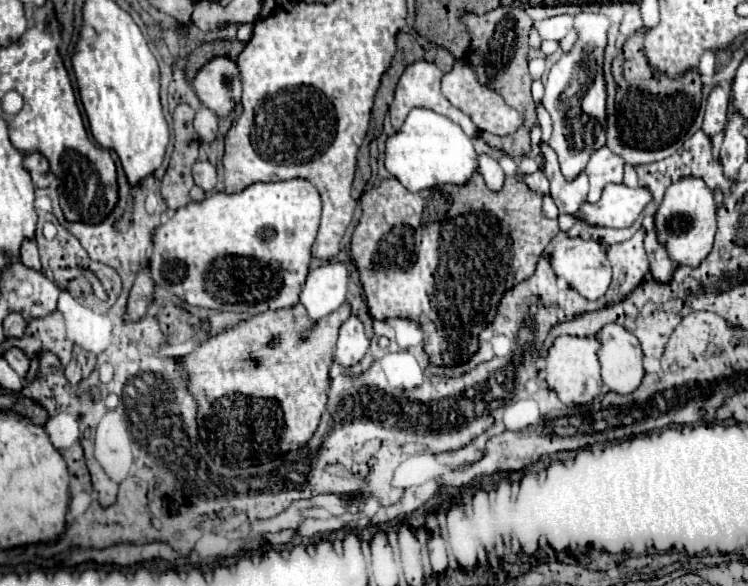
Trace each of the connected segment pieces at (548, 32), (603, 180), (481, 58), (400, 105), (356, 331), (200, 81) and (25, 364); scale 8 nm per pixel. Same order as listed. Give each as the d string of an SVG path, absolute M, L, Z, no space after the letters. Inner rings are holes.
M554 16L538 22L538 34L542 40L562 40L572 30L574 16Z
M604 146L604 148L596 150L596 154L592 154L592 158L590 158L590 162L588 162L584 172L590 178L588 202L598 202L606 184L610 184L610 182L620 184L622 182L624 162L620 162L620 158L616 158L616 154L612 154Z
M498 6L496 10L490 10L488 14L474 14L466 12L460 16L460 20L470 30L470 50L464 54L464 60L476 70L476 78L482 86L488 86L496 90L504 102L518 110L524 116L524 126L520 126L514 134L508 136L496 136L490 132L480 132L480 138L494 150L502 150L508 156L524 156L530 152L530 130L536 124L536 106L530 94L530 76L528 76L528 34L532 28L532 18L524 14L524 10L514 6Z
M422 60L422 62L414 62L414 64L406 66L406 70L402 72L397 83L394 99L389 107L391 124L395 132L400 130L400 126L404 124L404 120L406 120L406 116L408 116L408 112L410 112L412 108L428 108L428 110L434 110L436 114L442 114L442 116L450 118L452 122L456 122L456 124L464 130L464 134L466 134L468 138L476 138L476 136L478 136L480 130L478 130L476 124L470 120L470 116L466 116L462 110L454 108L454 106L442 96L442 92L440 92L440 80L442 80L442 70L440 70L436 64L432 64L432 62L424 62L424 60Z
M350 316L348 322L344 322L344 326L340 328L334 362L342 368L350 368L364 358L364 354L368 352L368 346L370 346L370 340L364 334L362 322L358 318Z
M218 56L202 66L192 80L192 86L202 106L210 108L218 116L228 116L242 96L238 66L224 56Z
M10 348L10 350L4 354L4 360L12 366L12 370L14 370L20 378L26 378L28 368L30 368L30 360L28 360L28 356L26 356L20 348Z

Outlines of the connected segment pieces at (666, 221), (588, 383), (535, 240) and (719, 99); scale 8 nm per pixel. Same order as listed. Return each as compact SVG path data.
M680 178L672 184L654 216L658 242L666 248L668 256L678 266L700 266L700 262L710 254L714 234L716 234L716 204L714 194L700 182L700 178Z
M560 336L552 344L546 356L546 382L554 392L558 392L558 398L564 404L588 404L600 396L602 378L600 378L598 350L600 350L598 338Z
M476 174L468 186L438 186L436 190L408 192L396 178L382 180L364 192L362 218L352 236L352 258L366 296L368 314L374 320L408 318L424 332L424 352L434 366L458 366L478 352L480 332L486 330L504 292L528 280L550 240L560 232L556 220L542 216L542 196L516 178L506 178L500 192L486 188Z
M716 86L710 92L706 114L704 114L704 124L702 124L702 130L706 136L712 138L724 130L726 120L728 120L728 102L730 102L730 96L728 92L724 92L722 86Z

